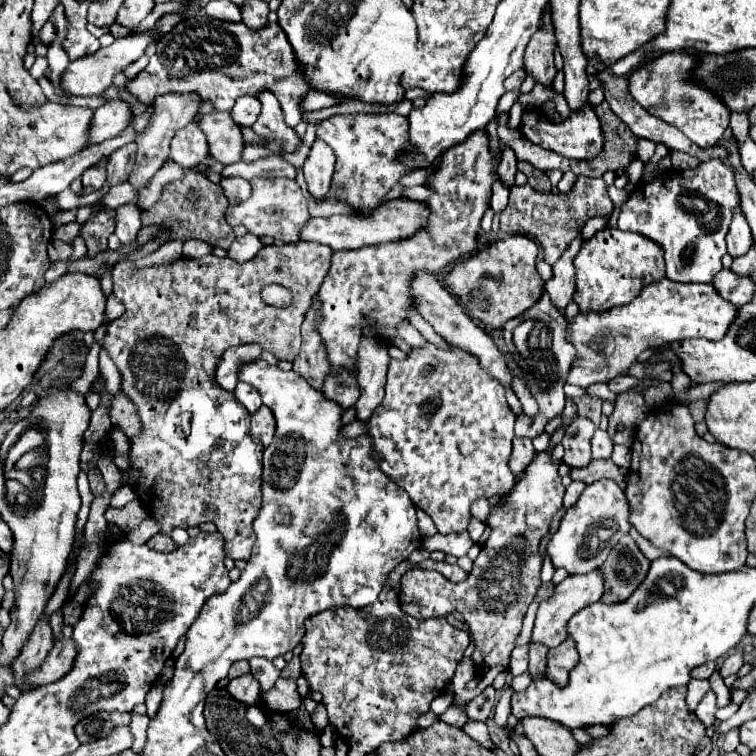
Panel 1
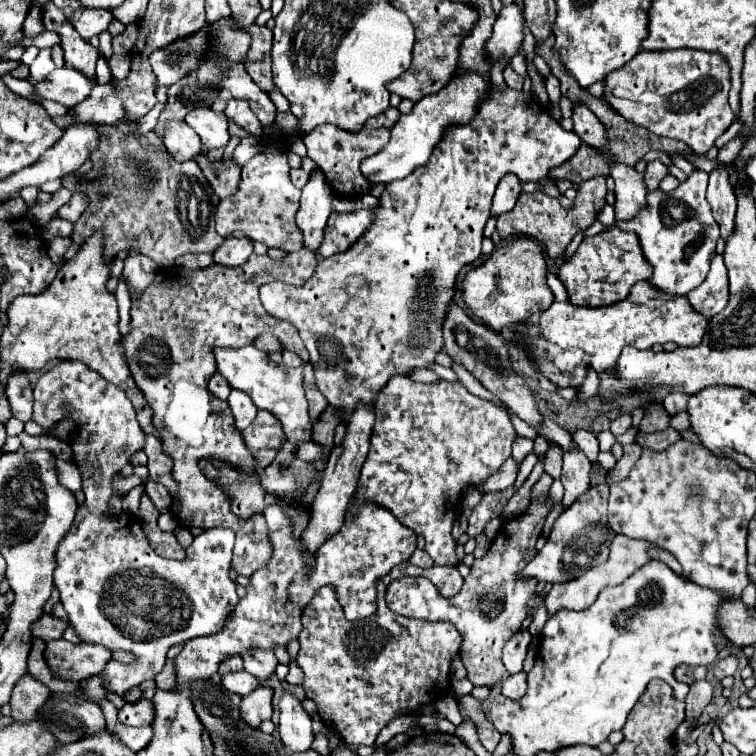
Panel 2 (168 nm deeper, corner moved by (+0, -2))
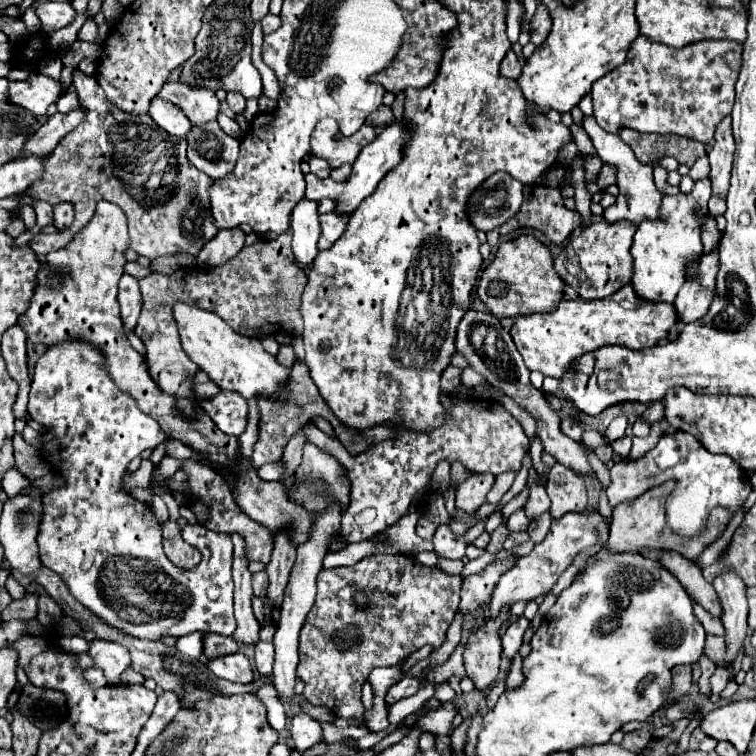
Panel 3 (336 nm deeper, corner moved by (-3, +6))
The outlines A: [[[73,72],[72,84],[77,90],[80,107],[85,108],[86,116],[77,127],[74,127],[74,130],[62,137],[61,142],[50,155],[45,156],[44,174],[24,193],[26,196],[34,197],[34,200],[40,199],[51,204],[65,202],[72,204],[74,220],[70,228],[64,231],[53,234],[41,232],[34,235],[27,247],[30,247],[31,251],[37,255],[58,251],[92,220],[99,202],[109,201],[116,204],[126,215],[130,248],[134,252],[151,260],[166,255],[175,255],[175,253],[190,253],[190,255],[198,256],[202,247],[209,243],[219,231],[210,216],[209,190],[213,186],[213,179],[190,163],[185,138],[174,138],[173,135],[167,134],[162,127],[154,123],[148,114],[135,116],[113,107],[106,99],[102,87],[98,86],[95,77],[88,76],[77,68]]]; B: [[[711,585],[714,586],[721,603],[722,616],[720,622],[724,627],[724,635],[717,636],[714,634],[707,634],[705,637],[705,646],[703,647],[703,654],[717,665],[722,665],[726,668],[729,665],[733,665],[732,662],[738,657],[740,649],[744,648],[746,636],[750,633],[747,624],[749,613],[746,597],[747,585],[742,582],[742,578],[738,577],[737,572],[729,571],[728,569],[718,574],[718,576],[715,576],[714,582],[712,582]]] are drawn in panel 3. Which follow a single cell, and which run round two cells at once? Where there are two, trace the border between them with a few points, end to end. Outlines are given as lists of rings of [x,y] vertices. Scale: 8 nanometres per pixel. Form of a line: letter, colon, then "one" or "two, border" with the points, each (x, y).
A: one
B: two, border (723, 636), (725, 653), (722, 664)

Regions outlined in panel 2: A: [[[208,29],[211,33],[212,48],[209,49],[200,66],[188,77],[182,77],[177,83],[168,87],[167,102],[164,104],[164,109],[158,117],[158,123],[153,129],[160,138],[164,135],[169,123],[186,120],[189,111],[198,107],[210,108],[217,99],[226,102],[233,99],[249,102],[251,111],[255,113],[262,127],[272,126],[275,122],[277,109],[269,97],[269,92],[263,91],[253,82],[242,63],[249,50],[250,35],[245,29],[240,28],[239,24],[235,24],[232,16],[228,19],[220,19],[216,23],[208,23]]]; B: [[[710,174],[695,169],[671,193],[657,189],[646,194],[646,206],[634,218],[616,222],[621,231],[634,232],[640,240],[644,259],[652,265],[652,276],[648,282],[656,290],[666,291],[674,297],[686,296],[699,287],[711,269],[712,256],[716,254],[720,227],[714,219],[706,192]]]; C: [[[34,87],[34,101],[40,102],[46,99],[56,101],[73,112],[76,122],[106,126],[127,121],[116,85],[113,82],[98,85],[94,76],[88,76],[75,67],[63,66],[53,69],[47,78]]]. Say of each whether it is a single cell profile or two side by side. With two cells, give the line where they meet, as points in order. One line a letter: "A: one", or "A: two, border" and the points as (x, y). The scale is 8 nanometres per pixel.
A: one
B: one
C: two, border (97, 85), (85, 98), (70, 110)

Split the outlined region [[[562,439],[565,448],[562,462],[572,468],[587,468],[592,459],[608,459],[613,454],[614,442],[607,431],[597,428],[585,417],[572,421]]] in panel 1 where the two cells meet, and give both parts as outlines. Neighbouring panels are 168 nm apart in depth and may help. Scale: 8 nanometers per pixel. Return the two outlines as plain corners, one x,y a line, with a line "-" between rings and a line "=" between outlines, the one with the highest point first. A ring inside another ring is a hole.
577,417
565,429
561,443
565,448
562,462
572,468
587,468
592,461
591,436
596,425
585,417
=
595,428
591,436
592,459
608,459
613,454
614,442
610,440
607,431

